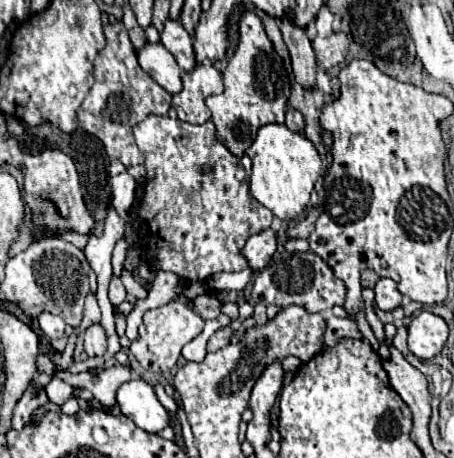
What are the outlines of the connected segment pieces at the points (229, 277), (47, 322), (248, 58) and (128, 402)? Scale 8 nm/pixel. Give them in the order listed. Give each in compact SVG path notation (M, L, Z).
M244 269L244 271L238 271L238 273L216 273L206 283L209 283L209 286L217 291L242 291L250 283L250 279L252 279L252 271Z
M42 313L42 315L38 315L38 321L40 321L40 329L44 331L44 335L46 335L48 339L60 339L60 337L64 335L66 323L64 323L58 315Z
M244 9L238 21L238 47L228 59L228 65L222 73L224 93L212 95L206 99L208 109L212 111L212 121L218 131L218 139L228 147L236 157L242 157L256 139L256 129L268 123L284 123L286 105L290 99L290 79L284 69L282 57L274 51L272 41L266 35L266 29L260 17Z
M132 379L118 389L120 411L146 433L160 433L168 423L168 411L154 395L154 387L142 379Z

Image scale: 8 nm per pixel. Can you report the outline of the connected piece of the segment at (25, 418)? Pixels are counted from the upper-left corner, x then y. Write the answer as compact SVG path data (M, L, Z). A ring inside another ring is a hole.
M28 387L28 391L24 393L24 397L18 401L18 405L14 407L14 417L12 417L12 429L24 429L24 425L30 421L30 415L36 407L44 405L48 401L46 393L42 391L40 395L32 395L32 387Z

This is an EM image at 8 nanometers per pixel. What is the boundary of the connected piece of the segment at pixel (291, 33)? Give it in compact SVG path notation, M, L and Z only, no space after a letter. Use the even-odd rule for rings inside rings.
M282 17L280 31L292 57L292 69L294 69L296 81L304 87L314 87L318 63L316 63L316 55L310 45L310 39L306 37L306 31L300 29L298 25L292 25L292 17Z

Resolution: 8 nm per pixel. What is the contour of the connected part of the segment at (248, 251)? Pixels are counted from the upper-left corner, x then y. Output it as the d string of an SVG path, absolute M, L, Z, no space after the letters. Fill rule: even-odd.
M266 229L258 235L252 235L246 245L242 247L242 255L248 261L248 267L258 273L260 269L264 269L264 265L268 265L270 257L276 251L276 233L272 229Z

